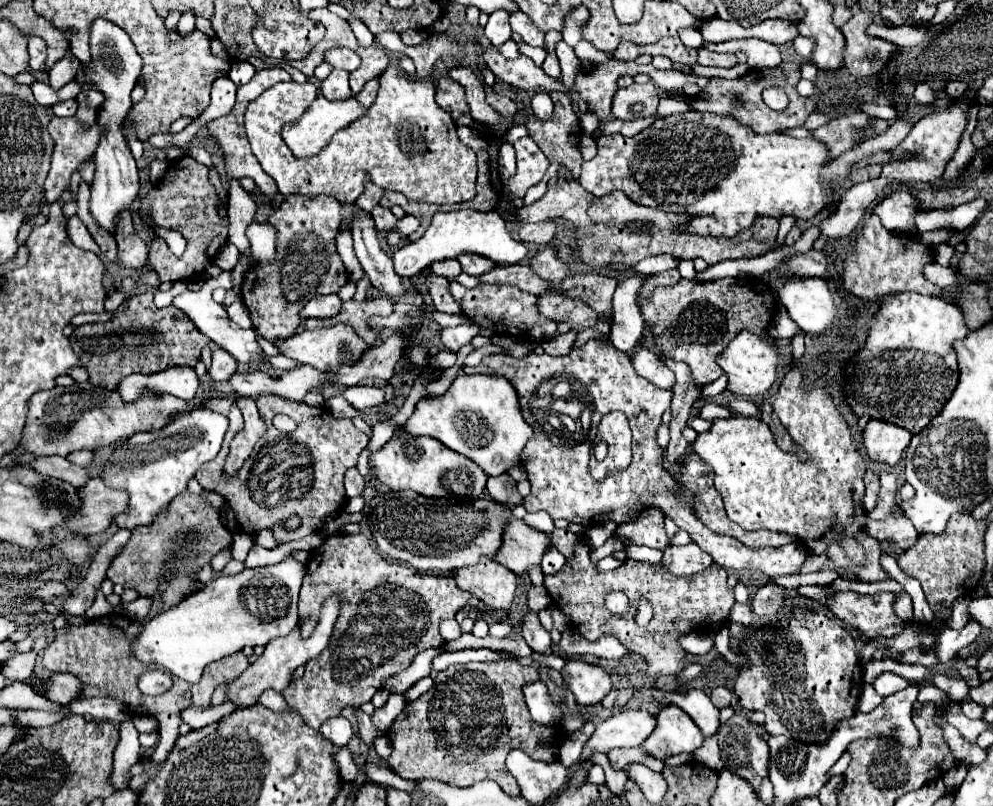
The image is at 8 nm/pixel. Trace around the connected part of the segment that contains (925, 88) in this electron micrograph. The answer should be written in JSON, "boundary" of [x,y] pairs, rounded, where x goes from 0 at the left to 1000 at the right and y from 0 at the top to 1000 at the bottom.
{"boundary":[[[923,105],[919,117],[920,123],[923,123],[925,128],[940,128],[942,118],[940,118],[940,110],[936,105]]]}

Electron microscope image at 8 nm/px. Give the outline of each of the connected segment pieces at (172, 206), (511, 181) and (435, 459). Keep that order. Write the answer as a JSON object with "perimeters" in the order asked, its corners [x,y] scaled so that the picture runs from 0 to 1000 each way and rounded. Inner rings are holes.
{"perimeters":[[[[186,192],[186,195],[178,197],[178,200],[174,200],[174,202],[170,205],[170,210],[168,210],[164,225],[152,234],[152,244],[146,244],[146,247],[142,249],[140,267],[142,267],[146,274],[152,272],[152,274],[156,277],[156,279],[152,282],[152,287],[154,287],[154,299],[152,299],[152,306],[150,306],[150,329],[160,339],[162,349],[172,349],[172,351],[176,351],[176,349],[198,349],[198,346],[204,346],[204,336],[217,324],[221,309],[229,301],[229,289],[231,289],[231,269],[229,269],[229,267],[221,267],[219,249],[221,249],[221,244],[219,244],[219,239],[217,239],[217,232],[215,232],[212,225],[210,225],[210,212],[208,212],[208,207],[206,207],[204,202],[198,202],[198,200],[196,200],[194,195],[190,195],[190,192]],[[156,282],[180,287],[180,289],[186,294],[186,299],[188,299],[186,316],[176,319],[176,316],[170,311],[166,297],[162,297],[162,294],[158,292]]],[[[525,170],[517,177],[517,182],[521,192],[521,212],[517,220],[509,222],[509,232],[519,244],[529,244],[531,234],[547,222],[553,207],[553,197],[535,170]]],[[[404,527],[398,530],[396,542],[374,565],[374,579],[384,602],[394,609],[416,607],[426,617],[484,617],[490,592],[470,572],[470,567],[450,557],[446,550],[436,542],[418,542],[412,540]]]]}

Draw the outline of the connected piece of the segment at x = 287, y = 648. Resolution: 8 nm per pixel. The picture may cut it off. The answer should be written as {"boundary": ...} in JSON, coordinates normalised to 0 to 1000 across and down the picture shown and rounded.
{"boundary":[[[331,738],[323,753],[323,761],[321,761],[321,770],[317,775],[317,783],[313,785],[313,790],[303,790],[303,780],[297,778],[293,783],[293,788],[287,788],[287,790],[279,790],[279,793],[273,793],[265,808],[265,813],[255,823],[251,825],[245,837],[241,842],[237,842],[235,847],[231,847],[231,870],[237,870],[241,872],[243,877],[251,877],[251,875],[257,875],[259,865],[267,857],[267,855],[277,855],[277,857],[285,857],[289,852],[289,847],[293,845],[293,837],[295,833],[301,828],[301,825],[307,825],[309,820],[317,818],[331,798],[331,790],[333,790],[333,783],[335,783],[335,775],[341,766],[341,753],[343,753],[343,746],[345,741],[343,738]]]}

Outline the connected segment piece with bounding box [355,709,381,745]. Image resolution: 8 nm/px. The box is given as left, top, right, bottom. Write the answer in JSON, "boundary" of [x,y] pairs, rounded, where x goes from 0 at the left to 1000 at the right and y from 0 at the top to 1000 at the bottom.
{"boundary":[[[358,880],[358,885],[360,885],[360,900],[362,900],[362,912],[364,912],[364,917],[366,917],[370,924],[376,924],[378,914],[382,914],[384,909],[378,907],[378,902],[376,902],[376,897],[374,897],[374,892],[372,892],[372,887],[370,887],[368,882]]]}

